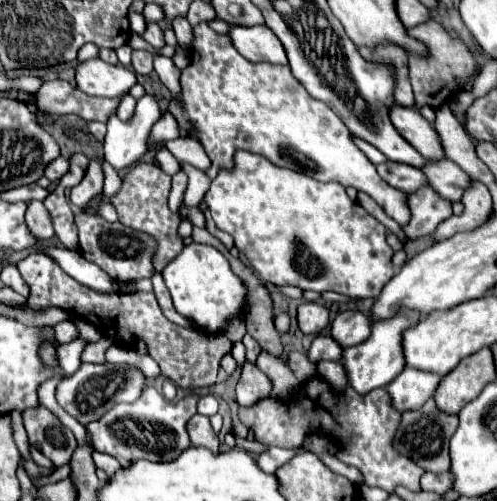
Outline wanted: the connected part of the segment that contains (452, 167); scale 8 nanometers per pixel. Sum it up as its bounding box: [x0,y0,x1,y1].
[421,159,469,201]

